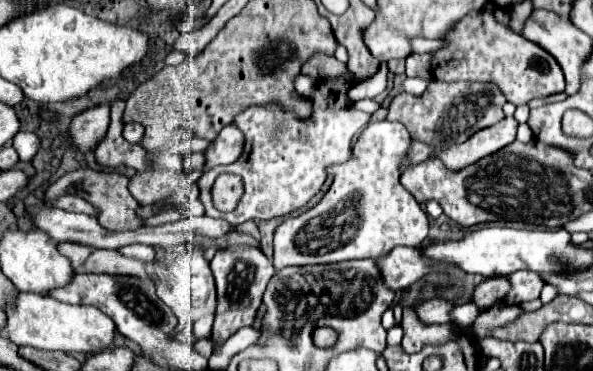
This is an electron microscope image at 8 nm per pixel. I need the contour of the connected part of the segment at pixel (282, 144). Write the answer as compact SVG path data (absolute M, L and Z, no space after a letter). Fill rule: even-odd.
M323 80L313 96L313 114L307 120L297 118L293 112L283 112L281 106L251 106L235 118L237 128L245 134L243 154L237 162L229 166L219 166L205 172L197 186L201 190L201 202L205 214L211 218L221 218L231 224L241 224L245 220L269 220L275 216L285 216L301 206L305 206L323 186L325 168L329 164L339 164L351 160L351 144L357 134L367 126L369 114L353 110L353 102L347 98L349 86L345 82ZM223 172L233 172L243 178L243 196L233 212L221 212L213 206L211 188L215 176Z

